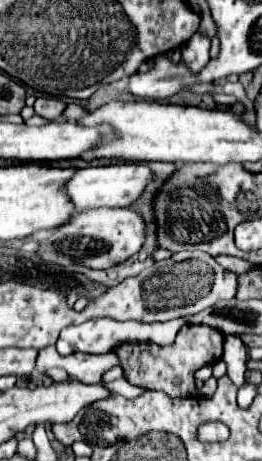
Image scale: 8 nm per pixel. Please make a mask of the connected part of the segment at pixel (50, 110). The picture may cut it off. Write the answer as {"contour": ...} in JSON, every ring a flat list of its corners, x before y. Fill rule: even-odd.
{"contour":[[40,97,34,103,34,113,44,117,44,119,48,119,48,121,54,121,54,119,58,119,62,115,64,107,66,107,66,103,58,101,58,99,44,99,44,97]]}

